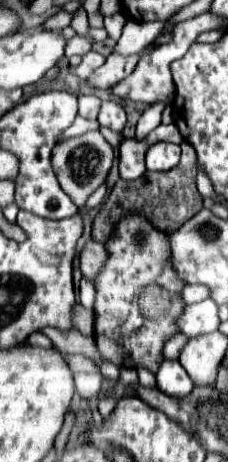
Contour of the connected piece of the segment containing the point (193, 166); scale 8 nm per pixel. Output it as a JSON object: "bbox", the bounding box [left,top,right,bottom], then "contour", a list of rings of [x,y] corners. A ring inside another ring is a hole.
{"bbox":[93,142,203,244],"contour":[[[183,142],[185,146],[185,158],[175,166],[175,170],[169,172],[145,172],[141,178],[133,182],[119,180],[115,188],[111,190],[109,198],[103,202],[101,210],[97,212],[93,220],[93,238],[101,244],[111,236],[115,222],[119,222],[121,214],[127,214],[127,210],[137,210],[145,218],[149,218],[159,230],[177,230],[183,222],[187,222],[191,216],[195,216],[203,208],[203,196],[197,192],[197,154],[195,148],[189,142]]]}

